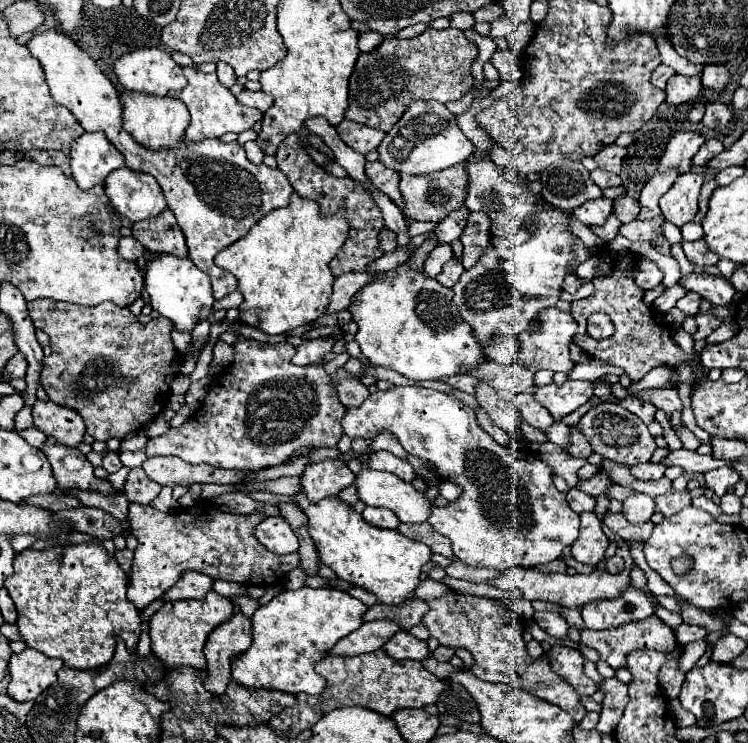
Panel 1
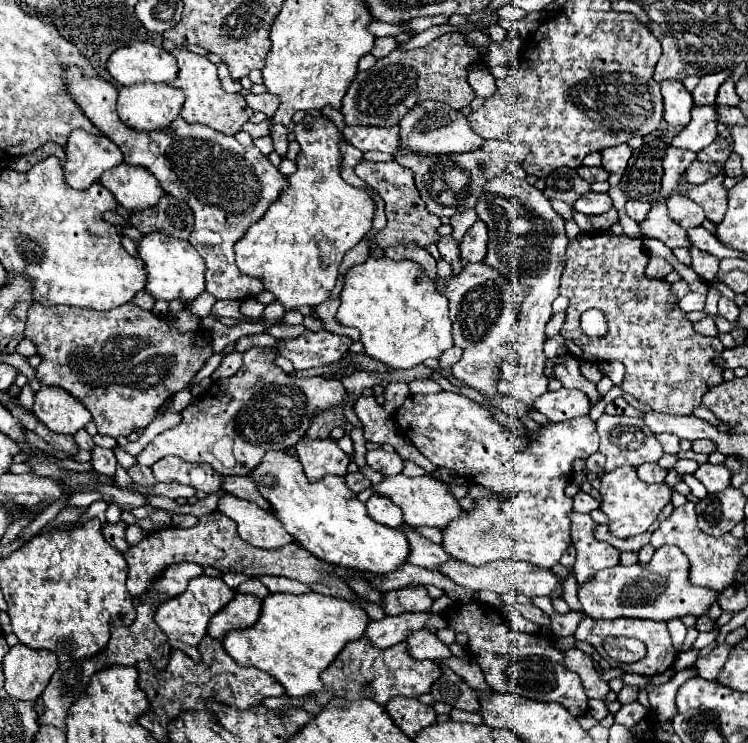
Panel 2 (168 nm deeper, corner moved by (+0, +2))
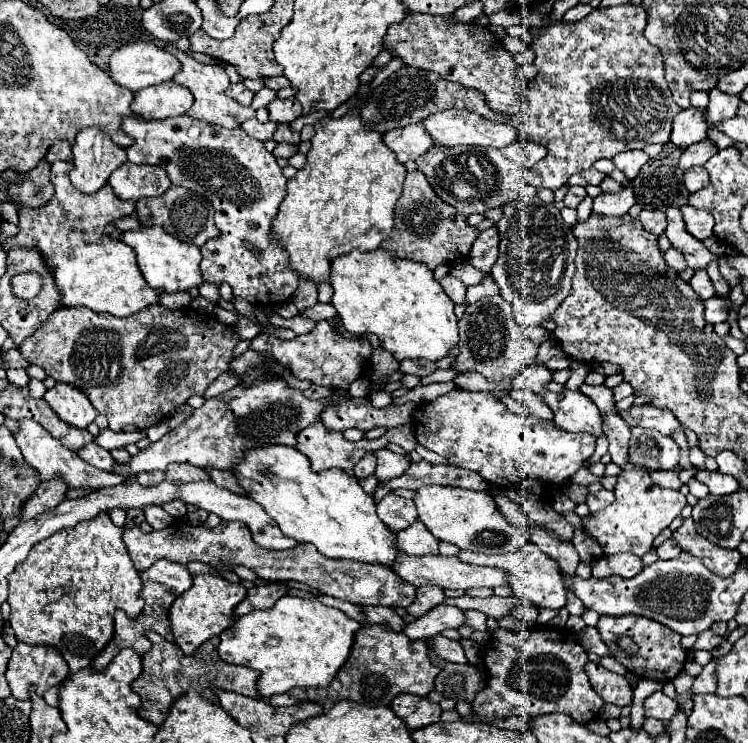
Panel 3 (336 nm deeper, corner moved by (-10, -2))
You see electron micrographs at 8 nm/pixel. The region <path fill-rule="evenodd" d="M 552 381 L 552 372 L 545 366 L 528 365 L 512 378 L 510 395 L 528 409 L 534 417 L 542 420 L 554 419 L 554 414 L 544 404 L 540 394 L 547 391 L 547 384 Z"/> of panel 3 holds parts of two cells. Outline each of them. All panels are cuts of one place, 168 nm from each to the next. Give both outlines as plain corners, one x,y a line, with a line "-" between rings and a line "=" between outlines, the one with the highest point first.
528,365
512,378
512,388
527,389
541,394
547,391
547,384
552,381
552,372
545,366
=
514,389
510,391
510,395
519,403
528,409
529,413
534,417
538,417
542,420
552,420
554,419
554,414
547,404
544,404
540,394
535,393
527,389
519,390

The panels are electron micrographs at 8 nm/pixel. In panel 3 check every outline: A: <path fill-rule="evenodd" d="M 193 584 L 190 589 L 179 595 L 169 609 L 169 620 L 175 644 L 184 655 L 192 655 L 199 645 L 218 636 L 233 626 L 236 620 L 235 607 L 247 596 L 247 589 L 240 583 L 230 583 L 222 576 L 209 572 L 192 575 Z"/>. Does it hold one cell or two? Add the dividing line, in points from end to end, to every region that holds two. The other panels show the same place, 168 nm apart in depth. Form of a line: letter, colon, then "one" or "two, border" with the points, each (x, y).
A: one

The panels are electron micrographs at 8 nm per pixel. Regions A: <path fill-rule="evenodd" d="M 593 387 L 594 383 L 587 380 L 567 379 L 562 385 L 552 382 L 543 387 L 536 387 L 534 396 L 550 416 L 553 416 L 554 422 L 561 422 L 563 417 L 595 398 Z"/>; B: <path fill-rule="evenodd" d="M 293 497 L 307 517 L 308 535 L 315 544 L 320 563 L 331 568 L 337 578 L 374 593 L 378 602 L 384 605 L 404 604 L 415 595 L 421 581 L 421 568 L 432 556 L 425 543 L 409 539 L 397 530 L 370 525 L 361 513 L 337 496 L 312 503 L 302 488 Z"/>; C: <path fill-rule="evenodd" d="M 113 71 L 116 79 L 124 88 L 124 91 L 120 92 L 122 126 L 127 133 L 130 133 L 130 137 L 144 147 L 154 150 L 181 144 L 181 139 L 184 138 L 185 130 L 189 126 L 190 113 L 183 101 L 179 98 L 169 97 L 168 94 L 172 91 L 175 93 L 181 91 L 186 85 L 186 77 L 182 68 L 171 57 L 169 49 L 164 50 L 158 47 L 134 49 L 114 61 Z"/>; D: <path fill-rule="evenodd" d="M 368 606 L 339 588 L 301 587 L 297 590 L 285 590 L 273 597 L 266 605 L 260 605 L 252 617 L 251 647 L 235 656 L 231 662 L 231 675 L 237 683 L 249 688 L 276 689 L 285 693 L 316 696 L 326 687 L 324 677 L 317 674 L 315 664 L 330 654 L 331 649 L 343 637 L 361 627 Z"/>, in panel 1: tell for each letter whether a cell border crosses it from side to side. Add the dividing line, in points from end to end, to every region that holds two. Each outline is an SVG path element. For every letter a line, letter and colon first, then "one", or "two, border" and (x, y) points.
A: one
B: one
C: two, border (124, 90), (139, 90), (167, 95)
D: one

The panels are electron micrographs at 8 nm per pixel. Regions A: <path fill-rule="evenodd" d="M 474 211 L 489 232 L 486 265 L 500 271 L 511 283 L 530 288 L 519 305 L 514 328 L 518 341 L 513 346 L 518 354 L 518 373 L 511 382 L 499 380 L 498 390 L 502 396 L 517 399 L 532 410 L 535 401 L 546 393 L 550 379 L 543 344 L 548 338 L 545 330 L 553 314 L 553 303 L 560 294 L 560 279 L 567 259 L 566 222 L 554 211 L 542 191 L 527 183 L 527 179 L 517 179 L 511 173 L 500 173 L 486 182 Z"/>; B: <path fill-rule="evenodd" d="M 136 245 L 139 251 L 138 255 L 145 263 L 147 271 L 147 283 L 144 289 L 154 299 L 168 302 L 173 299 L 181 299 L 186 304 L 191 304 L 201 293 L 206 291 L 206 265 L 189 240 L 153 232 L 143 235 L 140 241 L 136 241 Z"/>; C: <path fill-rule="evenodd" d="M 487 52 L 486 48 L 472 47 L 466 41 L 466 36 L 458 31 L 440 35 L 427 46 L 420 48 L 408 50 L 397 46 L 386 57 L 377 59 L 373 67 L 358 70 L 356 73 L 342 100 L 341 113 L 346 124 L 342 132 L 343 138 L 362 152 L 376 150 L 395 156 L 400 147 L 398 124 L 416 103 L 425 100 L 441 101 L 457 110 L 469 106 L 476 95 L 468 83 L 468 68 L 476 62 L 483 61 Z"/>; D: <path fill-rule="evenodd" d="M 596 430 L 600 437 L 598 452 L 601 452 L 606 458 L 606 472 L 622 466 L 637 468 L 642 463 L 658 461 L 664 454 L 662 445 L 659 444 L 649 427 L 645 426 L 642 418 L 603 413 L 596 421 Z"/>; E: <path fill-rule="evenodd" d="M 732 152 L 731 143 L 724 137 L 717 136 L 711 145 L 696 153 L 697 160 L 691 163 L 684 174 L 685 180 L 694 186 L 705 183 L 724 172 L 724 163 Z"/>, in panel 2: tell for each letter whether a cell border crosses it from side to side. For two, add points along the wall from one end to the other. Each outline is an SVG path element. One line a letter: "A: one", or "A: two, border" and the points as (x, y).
A: one
B: one
C: two, border (346, 126), (372, 125), (397, 126)
D: one
E: two, border (697, 160), (711, 161), (723, 166)

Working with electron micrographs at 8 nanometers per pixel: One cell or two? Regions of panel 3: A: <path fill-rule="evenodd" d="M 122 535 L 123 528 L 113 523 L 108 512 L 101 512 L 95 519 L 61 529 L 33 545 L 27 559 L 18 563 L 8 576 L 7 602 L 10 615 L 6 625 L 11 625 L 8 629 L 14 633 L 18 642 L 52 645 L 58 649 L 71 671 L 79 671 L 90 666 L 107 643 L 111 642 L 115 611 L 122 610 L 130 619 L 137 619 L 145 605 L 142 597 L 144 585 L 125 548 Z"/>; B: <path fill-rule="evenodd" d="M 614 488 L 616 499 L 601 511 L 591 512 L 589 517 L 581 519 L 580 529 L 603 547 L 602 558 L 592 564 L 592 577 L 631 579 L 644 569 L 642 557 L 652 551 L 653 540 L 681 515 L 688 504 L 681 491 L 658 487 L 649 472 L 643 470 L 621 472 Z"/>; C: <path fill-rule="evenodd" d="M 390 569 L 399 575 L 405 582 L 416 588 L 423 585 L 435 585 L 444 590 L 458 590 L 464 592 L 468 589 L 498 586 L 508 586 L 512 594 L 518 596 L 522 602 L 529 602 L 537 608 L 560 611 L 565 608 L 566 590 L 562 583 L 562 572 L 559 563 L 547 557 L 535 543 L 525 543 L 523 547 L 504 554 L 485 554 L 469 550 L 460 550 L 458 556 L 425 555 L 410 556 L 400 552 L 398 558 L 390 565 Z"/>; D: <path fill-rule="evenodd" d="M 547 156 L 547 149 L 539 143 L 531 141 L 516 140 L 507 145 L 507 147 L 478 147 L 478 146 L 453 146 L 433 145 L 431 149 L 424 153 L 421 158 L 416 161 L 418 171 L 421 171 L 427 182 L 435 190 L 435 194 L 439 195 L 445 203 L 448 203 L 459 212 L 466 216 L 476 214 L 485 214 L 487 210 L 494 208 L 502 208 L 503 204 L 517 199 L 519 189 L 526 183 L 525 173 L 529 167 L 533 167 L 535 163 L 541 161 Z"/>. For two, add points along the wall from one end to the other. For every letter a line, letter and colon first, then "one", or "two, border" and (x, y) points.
A: one
B: two, border (602, 558), (626, 551), (636, 554), (641, 558)
C: two, border (457, 556), (471, 564), (501, 568), (506, 573), (508, 585)
D: one

